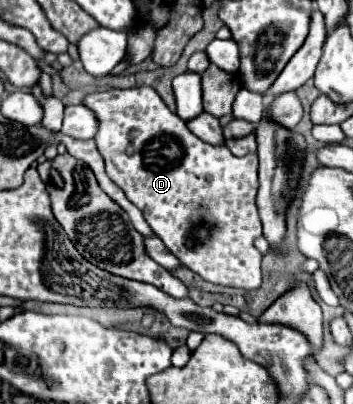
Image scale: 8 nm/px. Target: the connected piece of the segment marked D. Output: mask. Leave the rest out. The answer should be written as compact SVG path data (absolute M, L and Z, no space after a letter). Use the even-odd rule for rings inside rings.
M146 85L90 93L84 97L82 105L94 111L98 119L94 141L104 157L108 177L144 213L150 229L164 241L178 261L208 283L236 289L258 289L262 283L262 255L254 247L254 239L262 235L262 223L256 207L258 155L248 153L244 157L236 157L226 145L204 143L190 133L186 123L166 107L152 87Z

